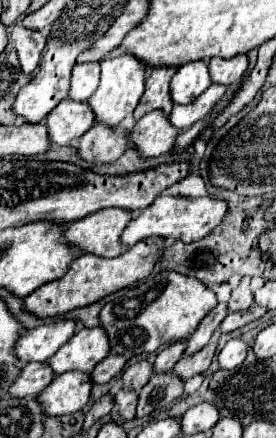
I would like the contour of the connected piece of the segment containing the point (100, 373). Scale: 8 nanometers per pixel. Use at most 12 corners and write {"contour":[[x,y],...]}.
{"contour":[[108,355],[90,373],[94,383],[108,383],[126,365],[124,355]]}

